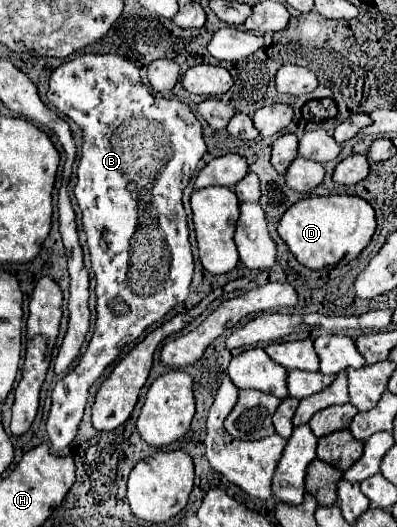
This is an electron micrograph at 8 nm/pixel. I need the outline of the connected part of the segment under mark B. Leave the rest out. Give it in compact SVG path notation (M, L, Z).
M91 53L79 55L59 65L49 77L47 99L57 107L57 111L73 119L83 131L83 149L73 195L81 209L81 221L91 253L91 269L97 279L95 333L77 367L69 371L51 393L47 435L53 449L61 451L77 435L89 387L119 357L123 345L135 341L149 325L159 321L189 295L193 277L193 255L187 239L189 231L181 195L191 175L197 171L197 163L205 153L205 141L201 123L197 121L189 105L177 99L153 97L141 81L139 69L119 55Z

